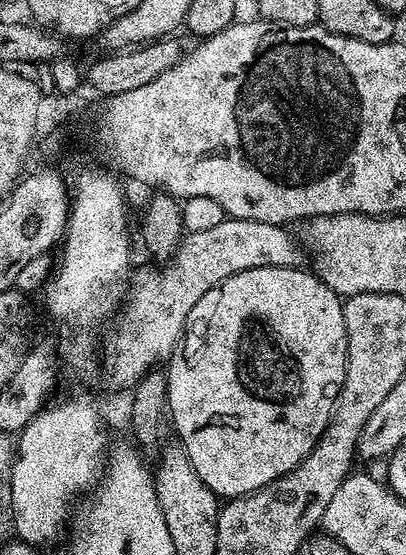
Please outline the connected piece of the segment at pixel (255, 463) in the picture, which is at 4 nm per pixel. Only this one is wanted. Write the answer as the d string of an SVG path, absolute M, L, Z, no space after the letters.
M258 266L254 270L242 270L220 284L215 284L198 302L194 302L194 310L184 323L184 332L176 352L166 365L168 377L168 414L171 427L175 430L184 453L190 458L198 478L209 488L217 498L235 498L249 496L251 492L273 484L288 472L293 472L297 466L314 450L318 438L326 430L336 409L336 400L344 385L344 375L348 365L348 339L346 338L346 322L344 321L344 305L326 282L322 282L315 271L303 272L303 267L282 268L280 266Z

